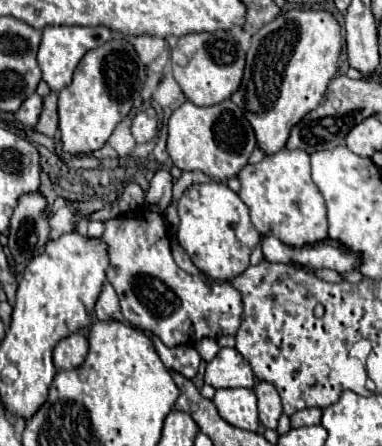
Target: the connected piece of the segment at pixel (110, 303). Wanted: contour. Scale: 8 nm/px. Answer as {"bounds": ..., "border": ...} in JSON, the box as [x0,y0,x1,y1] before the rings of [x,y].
{"bounds":[95,282,133,326],"border":[[[109,282],[103,284],[103,290],[99,294],[99,300],[95,304],[95,314],[101,322],[109,322],[109,320],[117,320],[117,322],[123,322],[127,326],[133,326],[131,322],[127,322],[119,310],[119,300],[117,300],[117,294],[113,290],[113,286]]]}

